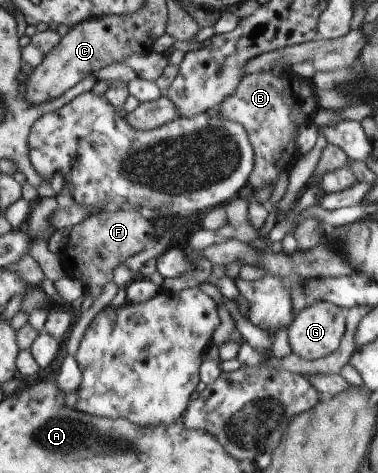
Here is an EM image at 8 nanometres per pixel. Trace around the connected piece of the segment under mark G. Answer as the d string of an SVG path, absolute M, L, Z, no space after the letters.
M317 301L315 305L297 312L295 322L288 330L293 353L305 360L319 360L338 349L341 336L345 334L345 311L326 301Z

